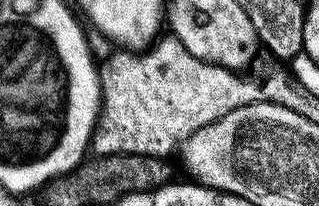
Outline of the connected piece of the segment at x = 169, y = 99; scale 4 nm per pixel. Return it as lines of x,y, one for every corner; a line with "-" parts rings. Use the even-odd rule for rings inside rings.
175,39
169,40
164,48
152,53
144,61
144,69
148,73
172,73
175,69
182,69
177,75
164,75
160,79
160,139
161,145
156,145
156,83
152,79
132,79
132,57
128,53
116,53
104,66
98,69
100,74
100,116
90,142
91,148
97,149
97,154
110,153
142,153
163,158
177,148
184,139
188,138
195,130
216,122
223,115
238,107
253,103
253,94
250,87
246,87
242,79
237,79
229,73
211,68
210,64
190,57
188,49
182,42

